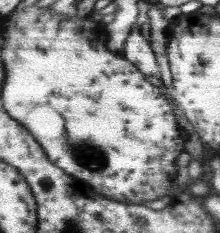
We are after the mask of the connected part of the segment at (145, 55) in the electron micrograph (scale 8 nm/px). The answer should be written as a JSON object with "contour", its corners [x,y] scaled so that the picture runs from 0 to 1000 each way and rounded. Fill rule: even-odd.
{"contour":[[[609,99],[600,107],[586,163],[568,176],[568,253],[623,279],[623,296],[650,322],[705,322],[723,330],[718,262],[709,258],[682,176],[659,167],[636,137],[632,112]]]}

